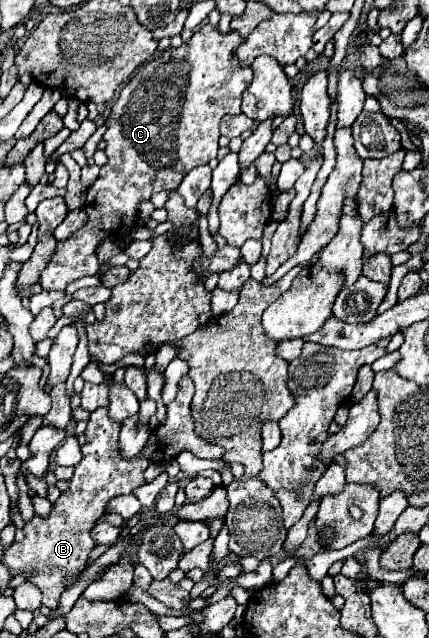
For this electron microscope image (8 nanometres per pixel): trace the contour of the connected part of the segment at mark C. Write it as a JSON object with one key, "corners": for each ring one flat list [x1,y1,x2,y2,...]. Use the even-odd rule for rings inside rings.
{"corners":[[203,24,187,44,157,54,125,84,107,116,107,132,103,134,109,162,85,196,89,220,67,240,57,242,55,256,41,274,43,290,65,290,69,282,95,276,101,268,95,256,97,246,113,234,131,232,139,202,161,190,177,190,191,168,217,156,219,122,225,114,241,114,241,94,253,78,251,68,241,66,235,58,241,42,237,32,221,34,215,26]]}

